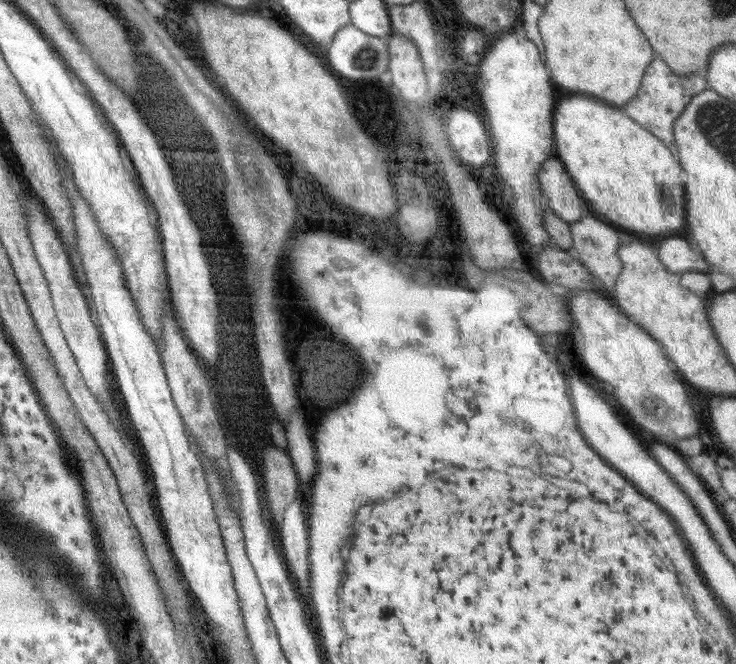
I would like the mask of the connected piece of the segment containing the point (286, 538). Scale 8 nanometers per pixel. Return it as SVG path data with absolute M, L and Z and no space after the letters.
M300 498L289 505L279 529L279 541L286 557L289 573L298 582L302 596L310 596L310 564L308 564L308 524L306 514L300 510Z

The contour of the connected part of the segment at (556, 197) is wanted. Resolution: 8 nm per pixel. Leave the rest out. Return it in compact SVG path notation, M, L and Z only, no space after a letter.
M548 158L542 162L538 178L546 203L556 216L571 223L588 215L589 204L579 195L577 186L560 159Z

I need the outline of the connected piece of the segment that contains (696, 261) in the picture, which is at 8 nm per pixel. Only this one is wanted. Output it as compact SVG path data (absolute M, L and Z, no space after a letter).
M682 235L666 238L660 242L658 248L661 261L666 269L676 274L683 272L707 272L712 265L703 257L704 254L692 252L687 240L682 240Z

